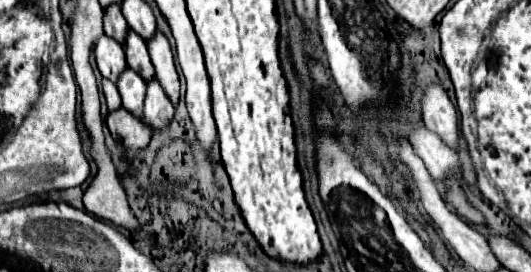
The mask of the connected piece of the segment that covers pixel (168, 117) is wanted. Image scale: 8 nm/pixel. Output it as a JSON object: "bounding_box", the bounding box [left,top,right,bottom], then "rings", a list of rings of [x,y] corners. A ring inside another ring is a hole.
{"bounding_box":[144,79,174,131],"rings":[[[156,79],[150,81],[146,91],[146,103],[144,103],[144,123],[152,131],[160,131],[172,123],[172,117],[174,117],[174,107],[170,99],[166,99],[166,93],[162,91]]]}

